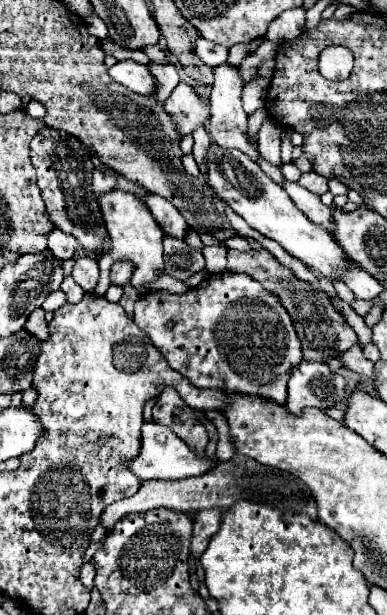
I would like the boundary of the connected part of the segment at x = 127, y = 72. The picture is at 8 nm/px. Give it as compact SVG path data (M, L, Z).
M134 60L116 62L108 72L118 84L130 88L132 92L152 96L156 90L156 82L154 82L154 76L150 74L150 70Z

